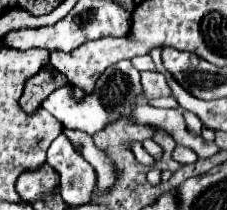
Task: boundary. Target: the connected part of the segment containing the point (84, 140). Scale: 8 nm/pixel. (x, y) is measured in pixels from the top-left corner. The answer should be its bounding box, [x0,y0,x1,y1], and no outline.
[64,130,116,188]

